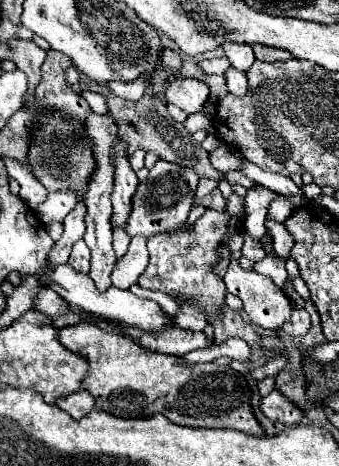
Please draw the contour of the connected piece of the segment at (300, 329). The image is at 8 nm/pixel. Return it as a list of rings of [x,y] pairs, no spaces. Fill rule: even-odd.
[[[295,308],[291,312],[291,318],[281,328],[289,336],[303,336],[309,330],[309,314],[303,308]]]

